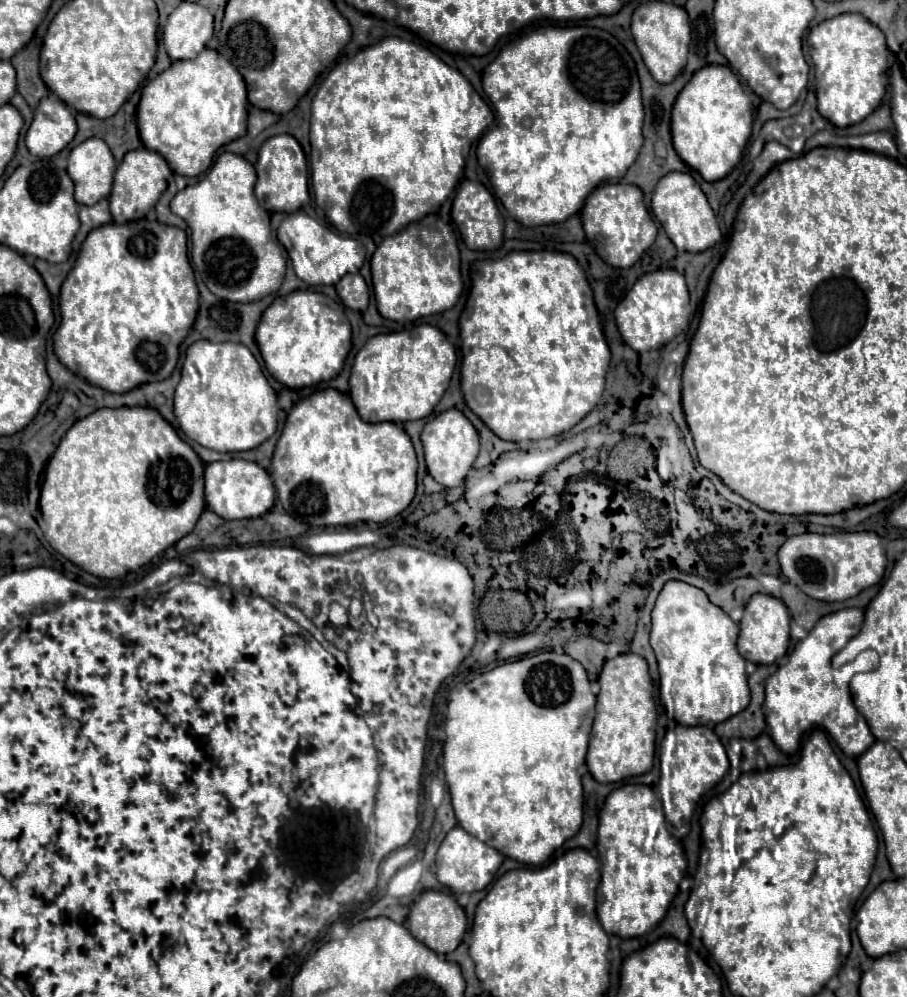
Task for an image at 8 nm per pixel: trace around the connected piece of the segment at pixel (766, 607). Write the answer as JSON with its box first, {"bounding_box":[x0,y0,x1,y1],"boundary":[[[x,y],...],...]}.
{"bounding_box":[737,594,791,664],"boundary":[[[767,594],[751,596],[751,600],[745,606],[745,616],[739,622],[739,628],[741,628],[739,638],[737,638],[739,654],[755,664],[773,664],[775,660],[787,654],[789,622],[791,622],[791,614],[779,598],[767,596]]]}

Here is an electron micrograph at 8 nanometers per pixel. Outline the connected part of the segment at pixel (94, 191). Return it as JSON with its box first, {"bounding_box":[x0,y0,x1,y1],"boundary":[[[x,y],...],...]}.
{"bounding_box":[67,138,117,206],"boundary":[[[89,138],[73,148],[67,172],[75,182],[75,200],[91,206],[107,198],[113,186],[115,168],[117,164],[109,146],[99,138]]]}

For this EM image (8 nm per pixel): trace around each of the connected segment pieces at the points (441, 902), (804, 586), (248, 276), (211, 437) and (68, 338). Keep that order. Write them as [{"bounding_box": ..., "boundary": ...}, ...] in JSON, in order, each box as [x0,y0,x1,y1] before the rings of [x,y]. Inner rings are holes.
[{"bounding_box":[407,890,467,954],"boundary":[[[437,890],[423,892],[419,900],[411,906],[411,912],[407,918],[407,930],[411,932],[411,936],[415,936],[415,940],[423,942],[437,954],[453,952],[461,944],[465,928],[467,928],[467,918],[463,908],[457,904],[457,900],[451,894],[437,892]]]},{"bounding_box":[779,532,887,602],"boundary":[[[835,532],[787,538],[779,548],[779,564],[787,580],[799,586],[807,596],[825,602],[841,602],[877,584],[885,572],[887,558],[881,538],[875,532]]]},{"bounding_box":[171,152,285,302],"boundary":[[[223,152],[217,156],[213,168],[205,174],[203,180],[187,186],[171,200],[171,212],[181,216],[191,228],[191,260],[195,270],[215,296],[231,302],[253,302],[271,292],[277,292],[285,276],[282,247],[272,239],[270,213],[255,200],[254,186],[255,168],[243,156]]]},{"bounding_box":[175,340,277,452],"boundary":[[[199,340],[187,348],[185,364],[181,370],[181,382],[175,390],[175,416],[181,430],[197,444],[217,450],[217,452],[241,452],[257,448],[277,428],[277,394],[269,386],[259,362],[249,352],[247,346],[235,342],[209,342]]]},{"bounding_box":[53,220,199,394],"boundary":[[[157,220],[103,224],[81,244],[75,268],[67,274],[59,296],[61,324],[53,334],[55,354],[73,374],[111,394],[125,394],[147,382],[171,376],[179,360],[179,344],[189,334],[197,310],[199,290],[187,258],[187,234]]]}]

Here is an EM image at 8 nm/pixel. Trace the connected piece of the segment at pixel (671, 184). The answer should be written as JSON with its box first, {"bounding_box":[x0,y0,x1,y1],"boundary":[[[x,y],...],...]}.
{"bounding_box":[651,172,721,252],"boundary":[[[669,172],[657,182],[655,194],[651,200],[651,210],[655,218],[663,224],[667,236],[677,246],[677,250],[703,252],[721,240],[721,230],[707,202],[707,196],[703,194],[695,178],[687,172]]]}

